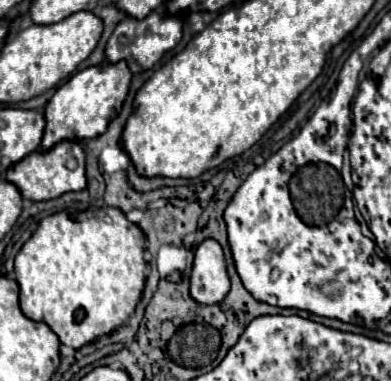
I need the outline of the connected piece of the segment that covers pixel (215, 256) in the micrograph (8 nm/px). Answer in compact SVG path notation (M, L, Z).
M203 240L195 252L191 298L199 304L219 304L229 292L229 276L219 242Z

